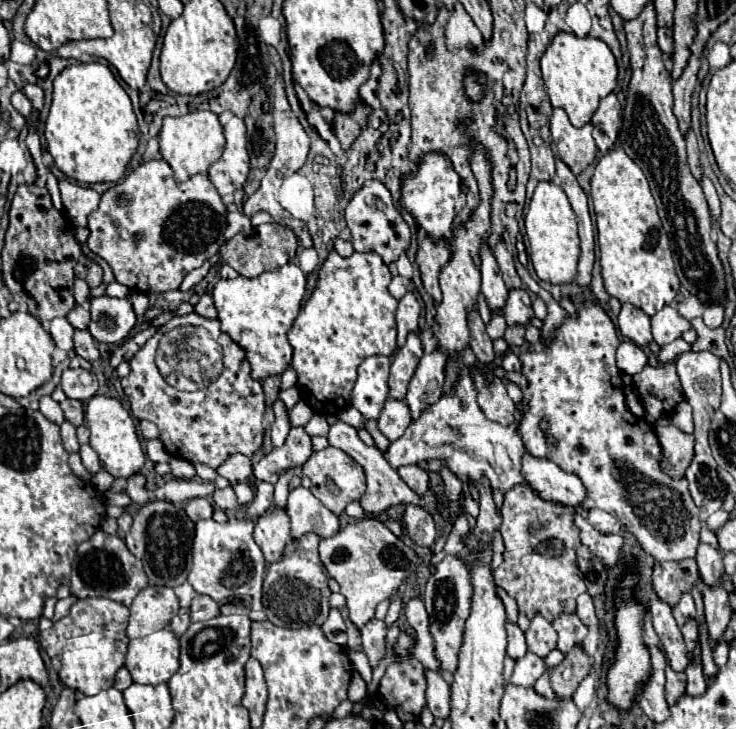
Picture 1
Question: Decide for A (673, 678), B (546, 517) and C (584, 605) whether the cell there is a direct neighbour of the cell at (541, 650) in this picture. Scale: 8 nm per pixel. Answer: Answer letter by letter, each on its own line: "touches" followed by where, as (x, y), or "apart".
A: apart
B: touches (542, 617)
C: apart

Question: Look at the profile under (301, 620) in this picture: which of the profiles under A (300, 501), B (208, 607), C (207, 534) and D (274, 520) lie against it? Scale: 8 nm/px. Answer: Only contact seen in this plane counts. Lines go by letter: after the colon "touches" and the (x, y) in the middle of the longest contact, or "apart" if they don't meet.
A: touches (307, 533)
B: apart
C: touches (262, 580)
D: touches (281, 555)

